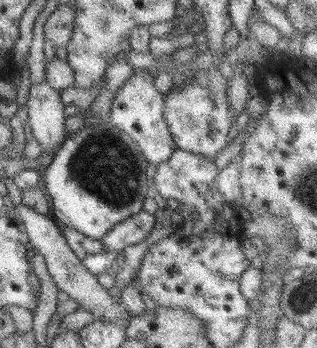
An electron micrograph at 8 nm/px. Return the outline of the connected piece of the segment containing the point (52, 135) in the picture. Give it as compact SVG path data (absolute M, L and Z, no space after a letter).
M45 81L31 85L29 87L28 99L25 103L28 107L28 125L30 126L31 133L40 146L41 151L50 151L52 155L60 147L64 141L64 113L62 112L63 105L60 102L59 92L55 91Z

